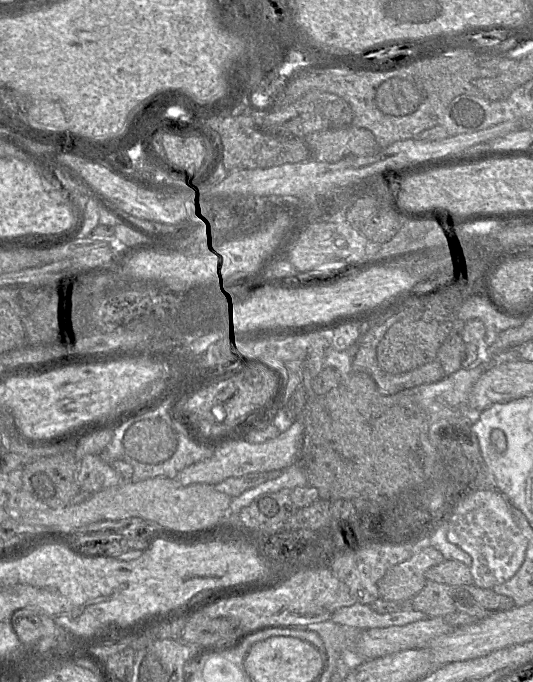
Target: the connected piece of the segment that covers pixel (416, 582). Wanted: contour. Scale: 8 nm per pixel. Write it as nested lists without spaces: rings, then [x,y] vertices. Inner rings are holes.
[[[421,545],[406,561],[399,563],[378,581],[379,597],[386,601],[410,602],[426,584],[426,571],[445,561],[430,545]]]

